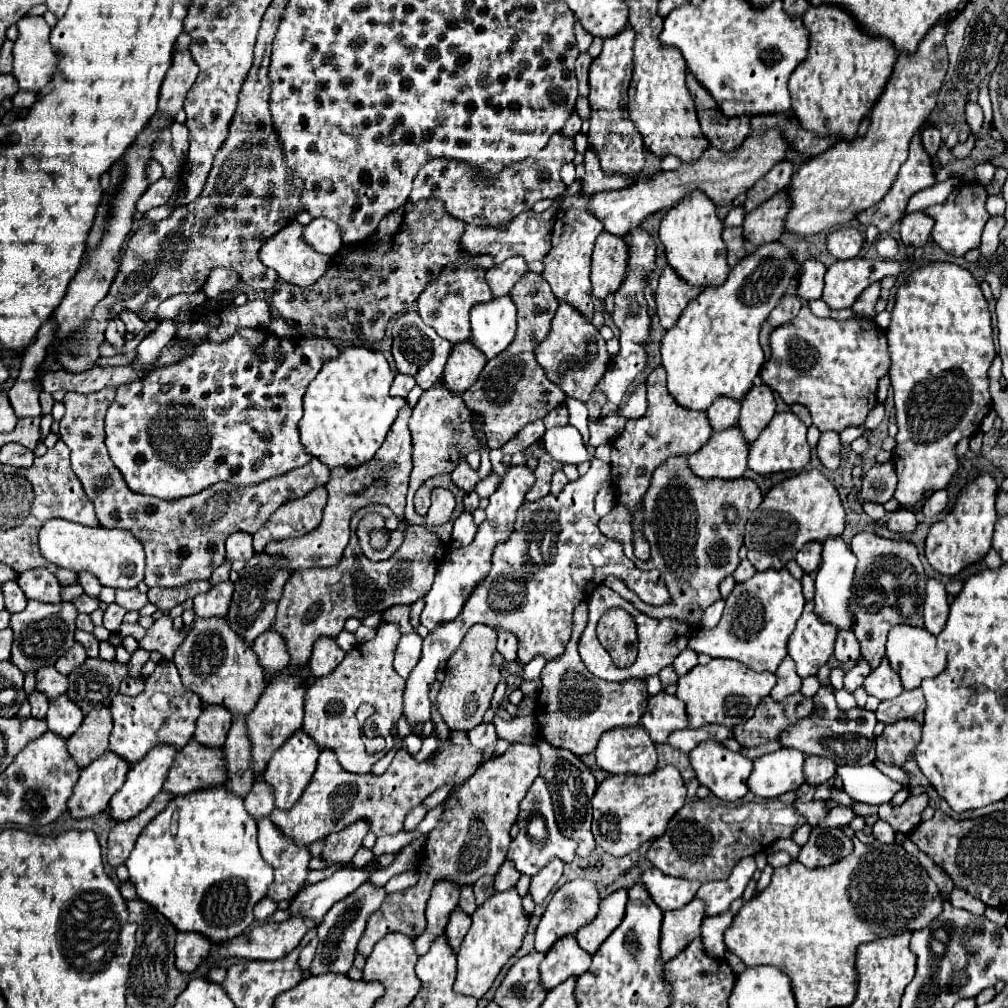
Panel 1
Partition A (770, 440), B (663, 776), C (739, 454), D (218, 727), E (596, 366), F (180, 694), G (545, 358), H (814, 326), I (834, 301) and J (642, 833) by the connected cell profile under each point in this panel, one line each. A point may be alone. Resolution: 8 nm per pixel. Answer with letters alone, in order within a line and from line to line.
A
B J
C
D
E G
F
H
I

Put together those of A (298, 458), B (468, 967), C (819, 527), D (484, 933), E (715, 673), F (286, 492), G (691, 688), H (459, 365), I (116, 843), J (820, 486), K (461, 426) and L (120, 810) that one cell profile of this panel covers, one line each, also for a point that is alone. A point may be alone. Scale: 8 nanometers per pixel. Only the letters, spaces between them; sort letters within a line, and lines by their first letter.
A
B D
C J
E G
F
H
I
K
L

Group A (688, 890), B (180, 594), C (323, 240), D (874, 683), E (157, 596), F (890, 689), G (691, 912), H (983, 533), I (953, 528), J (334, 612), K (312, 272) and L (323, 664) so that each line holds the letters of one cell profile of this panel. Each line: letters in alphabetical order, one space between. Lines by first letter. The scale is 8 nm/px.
A
B E
C
D F
G
H I
J
K
L

